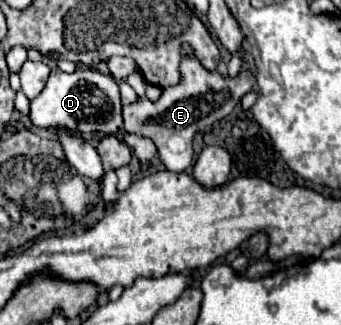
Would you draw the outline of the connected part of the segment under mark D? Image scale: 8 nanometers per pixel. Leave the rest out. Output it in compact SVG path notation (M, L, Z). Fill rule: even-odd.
M54 66L44 84L44 90L30 102L30 120L34 126L46 130L52 130L54 126L66 126L84 138L96 132L114 134L122 128L118 84L112 76L90 68L83 67L68 74Z

